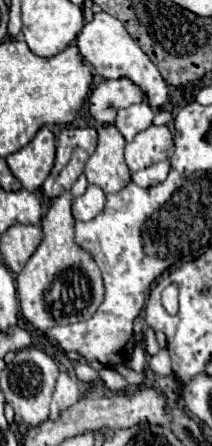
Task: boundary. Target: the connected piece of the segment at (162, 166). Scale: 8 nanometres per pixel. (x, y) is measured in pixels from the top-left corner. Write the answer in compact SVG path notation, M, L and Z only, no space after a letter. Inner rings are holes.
M164 160L164 162L158 162L158 164L152 164L140 172L134 172L132 174L132 182L142 186L142 188L150 188L154 184L160 184L166 180L168 176L168 170L170 170L170 162Z

